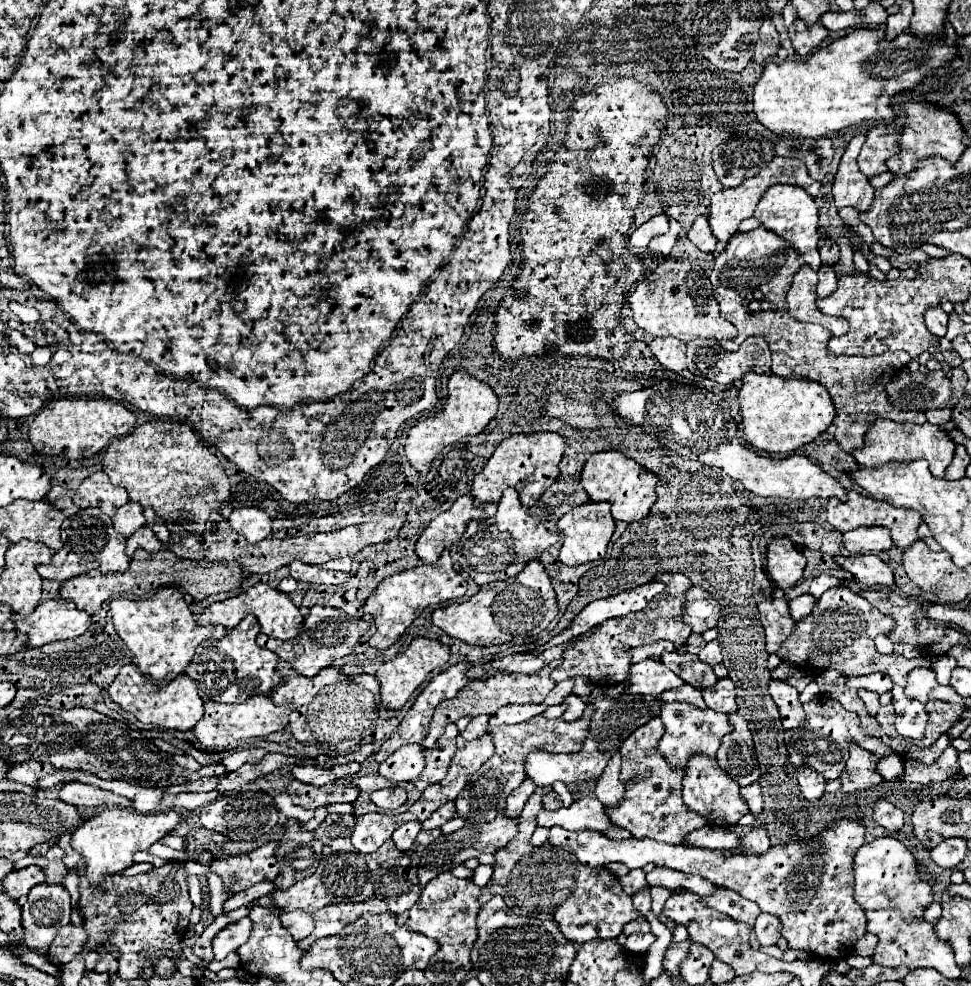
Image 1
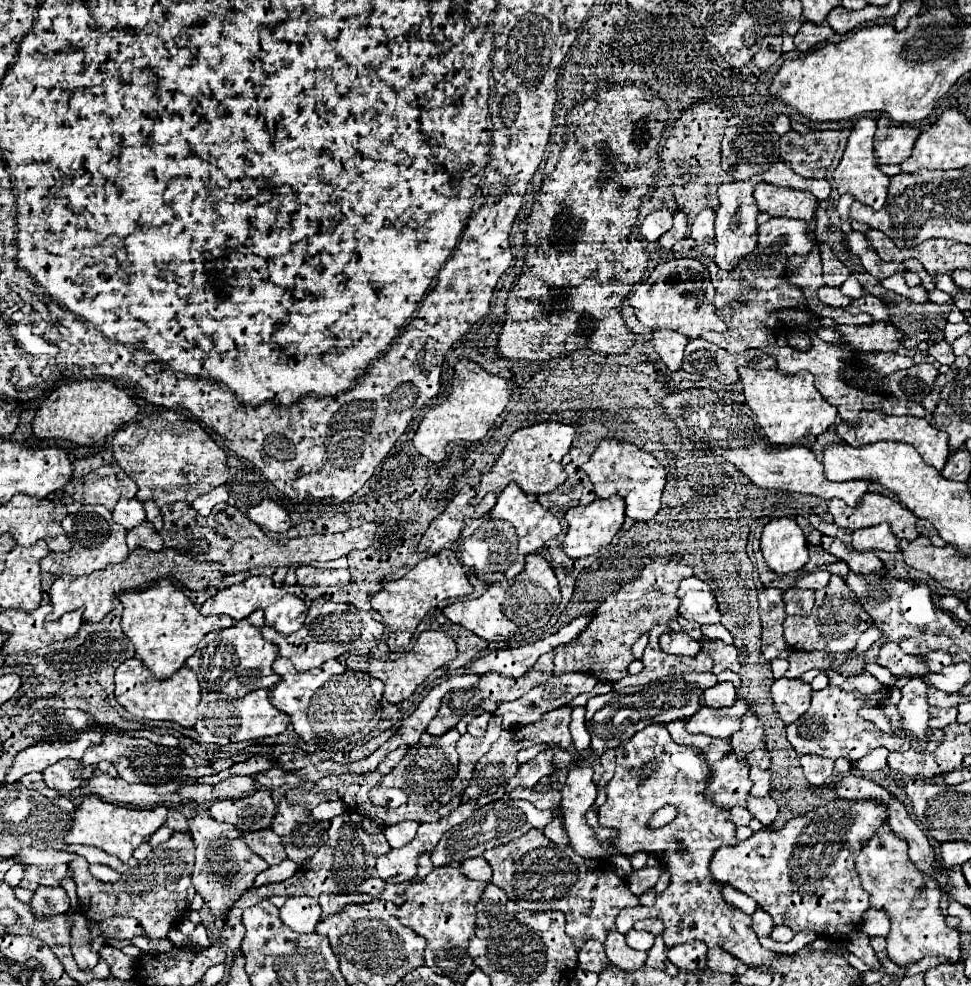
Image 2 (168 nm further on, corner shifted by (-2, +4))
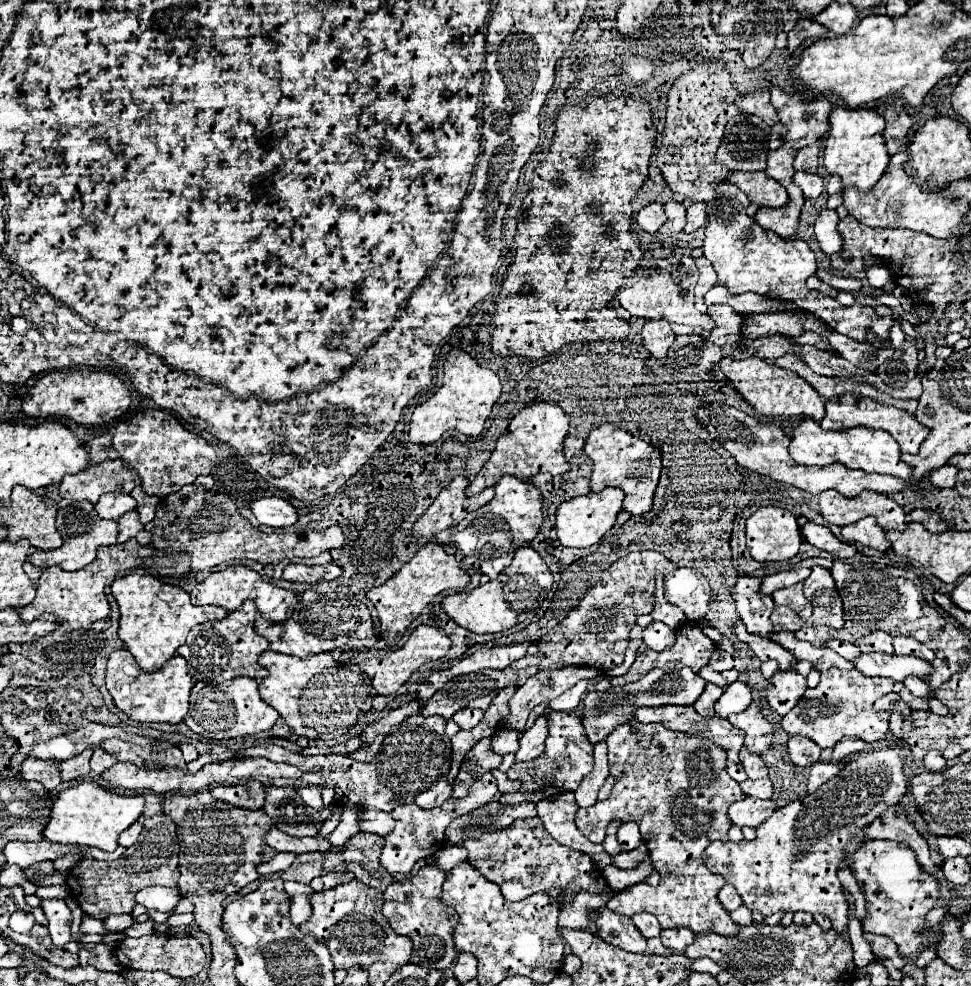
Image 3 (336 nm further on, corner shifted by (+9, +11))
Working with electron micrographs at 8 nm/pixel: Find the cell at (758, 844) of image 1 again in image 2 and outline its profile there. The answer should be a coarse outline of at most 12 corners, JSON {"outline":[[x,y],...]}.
{"outline":[[748,797],[752,815],[768,827],[778,813],[772,797]]}

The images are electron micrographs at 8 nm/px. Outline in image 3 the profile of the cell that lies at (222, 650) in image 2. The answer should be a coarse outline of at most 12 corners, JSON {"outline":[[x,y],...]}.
{"outline":[[255,602],[191,628],[177,654],[195,682],[261,682]]}

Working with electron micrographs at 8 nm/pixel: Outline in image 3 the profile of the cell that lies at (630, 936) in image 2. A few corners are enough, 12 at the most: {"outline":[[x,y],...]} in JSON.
{"outline":[[591,912],[599,940],[627,952],[647,942],[631,918]]}

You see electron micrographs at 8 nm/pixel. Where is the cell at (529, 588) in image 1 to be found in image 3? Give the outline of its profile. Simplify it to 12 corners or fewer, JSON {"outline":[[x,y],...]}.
{"outline":[[531,546],[511,566],[441,606],[475,634],[527,620],[553,574]]}

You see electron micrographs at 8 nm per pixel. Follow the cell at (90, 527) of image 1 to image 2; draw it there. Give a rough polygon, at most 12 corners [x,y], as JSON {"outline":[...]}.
{"outline":[[102,505],[62,521],[72,541],[48,553],[42,571],[90,575],[130,553],[126,529]]}

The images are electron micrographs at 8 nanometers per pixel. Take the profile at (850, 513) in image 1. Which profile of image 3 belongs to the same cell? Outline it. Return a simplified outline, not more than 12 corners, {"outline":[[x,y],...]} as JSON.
{"outline":[[863,490],[847,498],[819,494],[829,524],[875,516],[883,530],[903,530],[903,508],[885,494]]}

